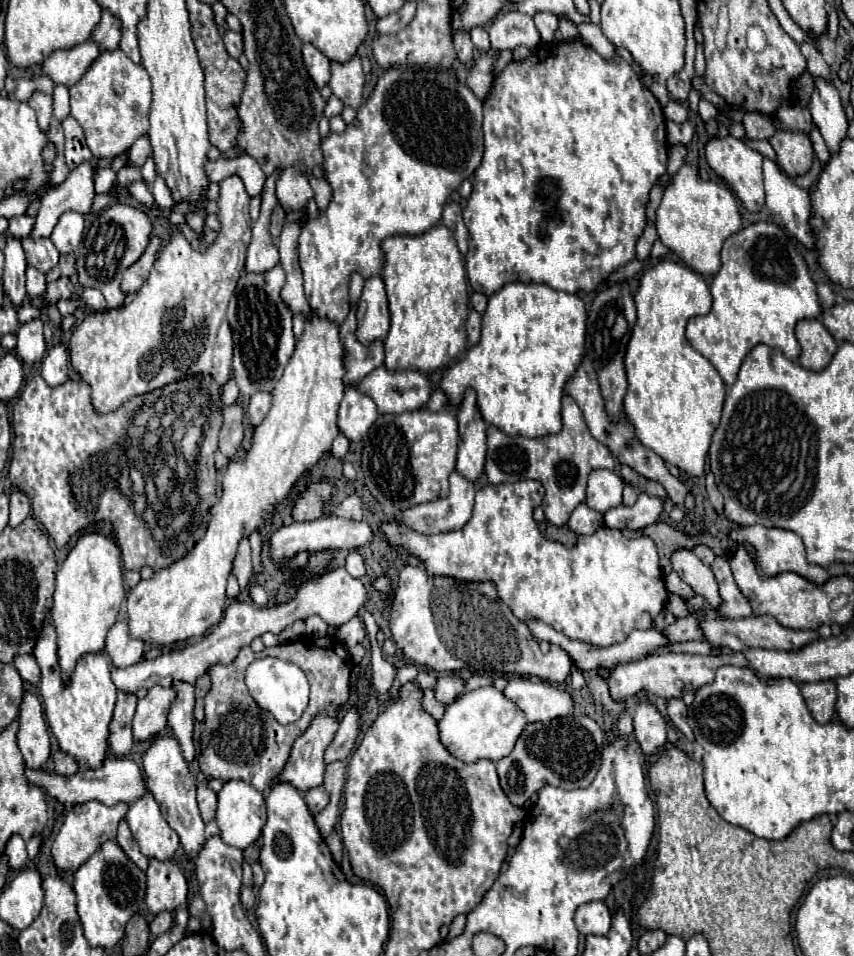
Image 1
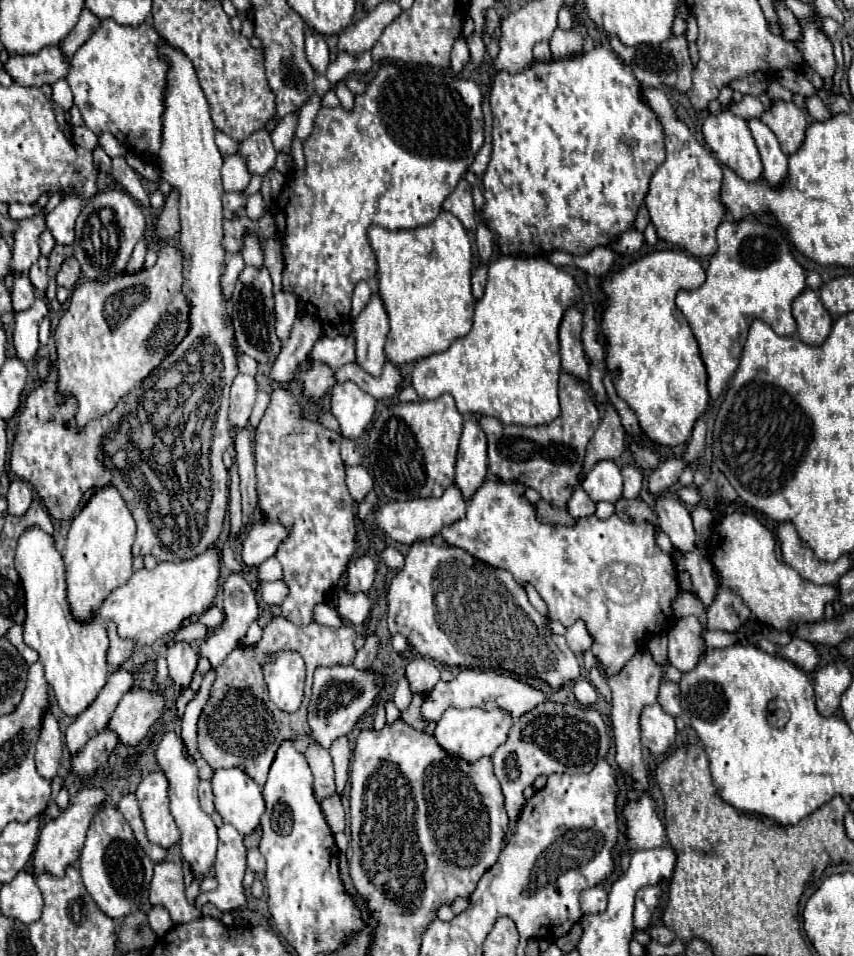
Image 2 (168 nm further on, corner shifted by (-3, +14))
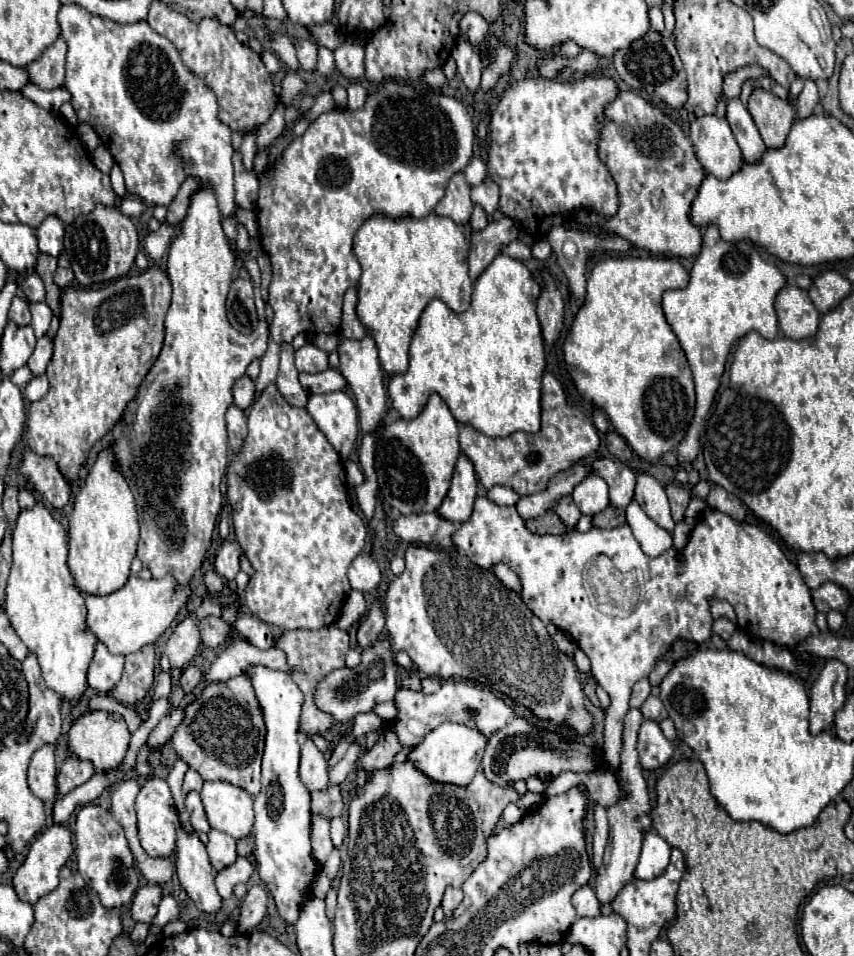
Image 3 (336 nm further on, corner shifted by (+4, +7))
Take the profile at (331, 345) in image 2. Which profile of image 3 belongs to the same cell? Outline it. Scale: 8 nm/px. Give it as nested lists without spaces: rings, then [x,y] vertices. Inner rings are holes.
[[[304,345],[296,351],[296,369],[304,373],[320,373],[328,369],[328,353],[316,345]]]

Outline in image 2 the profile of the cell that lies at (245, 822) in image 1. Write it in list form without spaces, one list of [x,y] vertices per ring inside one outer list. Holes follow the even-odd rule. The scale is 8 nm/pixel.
[[[227,768],[215,770],[213,774],[213,796],[215,796],[215,810],[223,818],[225,824],[231,824],[239,830],[239,834],[251,834],[259,826],[259,818],[265,812],[265,802],[261,796],[261,786],[255,784],[241,768]]]

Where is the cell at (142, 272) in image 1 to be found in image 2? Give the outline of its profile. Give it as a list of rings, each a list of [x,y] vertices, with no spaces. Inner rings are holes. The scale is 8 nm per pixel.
[[[173,190],[171,196],[167,198],[163,212],[157,218],[155,224],[155,238],[163,240],[163,238],[173,238],[179,230],[179,192]]]

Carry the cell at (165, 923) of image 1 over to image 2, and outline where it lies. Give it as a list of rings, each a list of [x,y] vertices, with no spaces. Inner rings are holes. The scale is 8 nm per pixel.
[[[153,906],[153,908],[149,910],[147,918],[149,918],[149,926],[153,928],[153,932],[155,932],[157,936],[163,936],[163,934],[167,934],[167,932],[173,928],[171,916],[169,916],[169,912],[167,912],[163,906]]]

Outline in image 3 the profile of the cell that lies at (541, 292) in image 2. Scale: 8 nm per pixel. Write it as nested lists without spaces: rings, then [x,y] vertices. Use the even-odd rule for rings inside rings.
[[[498,255],[486,269],[484,273],[476,279],[474,283],[474,291],[472,291],[472,303],[468,307],[466,313],[452,313],[448,307],[444,307],[444,303],[440,299],[434,299],[426,311],[422,313],[422,319],[420,319],[420,325],[414,333],[414,339],[412,339],[412,345],[410,345],[410,369],[402,375],[394,375],[388,383],[388,397],[392,401],[392,407],[400,413],[402,419],[416,419],[416,415],[420,415],[420,411],[424,409],[428,397],[432,393],[438,393],[450,407],[454,419],[458,423],[468,423],[472,427],[476,427],[478,431],[482,431],[484,435],[488,437],[508,437],[516,431],[526,431],[526,433],[532,433],[532,431],[540,431],[540,379],[544,375],[544,367],[546,367],[546,355],[544,355],[544,341],[542,341],[542,331],[540,331],[540,319],[536,315],[536,299],[540,297],[540,283],[534,281],[532,273],[526,269],[526,265],[518,259],[512,259],[508,255]]]

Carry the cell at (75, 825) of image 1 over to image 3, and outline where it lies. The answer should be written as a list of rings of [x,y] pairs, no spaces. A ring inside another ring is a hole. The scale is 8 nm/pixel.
[[[52,825],[52,827],[44,829],[40,835],[36,835],[32,845],[30,845],[26,861],[20,865],[20,869],[14,875],[14,889],[16,889],[18,897],[22,901],[36,903],[42,895],[48,895],[50,891],[54,891],[58,887],[58,871],[62,869],[62,865],[66,865],[72,851],[74,849],[72,849],[72,843],[70,843],[68,827]]]

